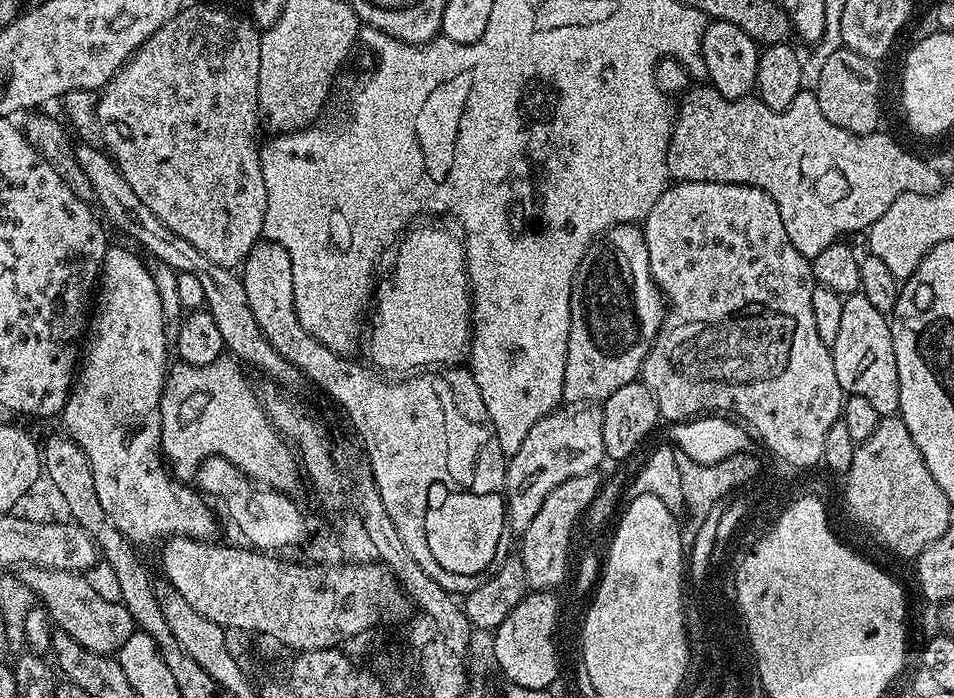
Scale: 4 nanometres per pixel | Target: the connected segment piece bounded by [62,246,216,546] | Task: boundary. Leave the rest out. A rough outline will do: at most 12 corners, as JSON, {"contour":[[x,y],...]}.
{"contour":[[108,247],[63,431],[137,546],[211,541],[162,459],[170,336],[151,267]]}

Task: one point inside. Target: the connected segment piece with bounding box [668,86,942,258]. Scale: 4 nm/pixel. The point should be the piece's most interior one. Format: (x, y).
(827, 182)

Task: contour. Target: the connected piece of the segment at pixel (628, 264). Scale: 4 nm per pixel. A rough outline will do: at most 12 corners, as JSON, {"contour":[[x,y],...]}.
{"contour":[[613,224],[572,283],[563,403],[641,375],[666,297],[643,227]]}

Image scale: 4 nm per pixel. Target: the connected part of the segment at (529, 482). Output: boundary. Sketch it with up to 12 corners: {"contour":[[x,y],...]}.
{"contour":[[603,411],[543,416],[507,457],[506,524],[605,463]]}

